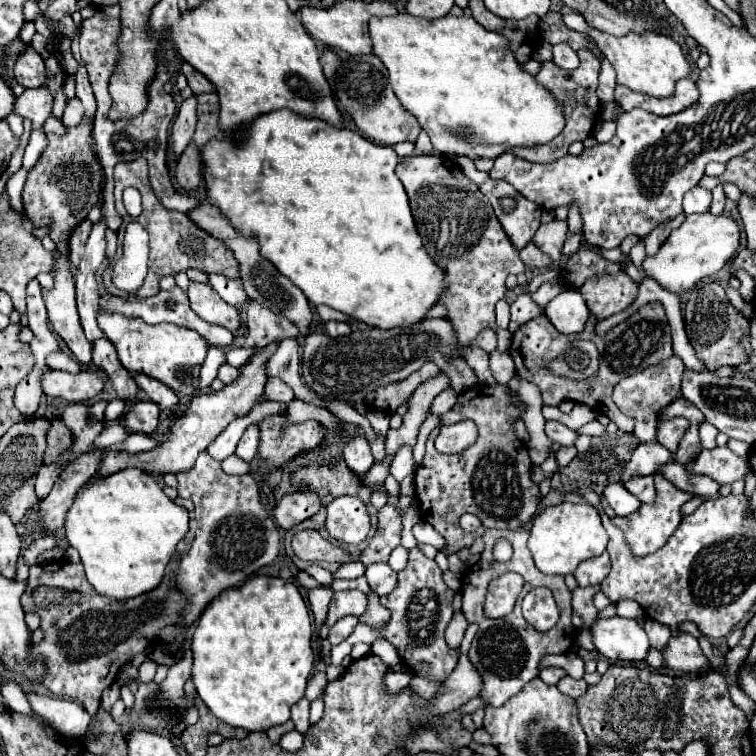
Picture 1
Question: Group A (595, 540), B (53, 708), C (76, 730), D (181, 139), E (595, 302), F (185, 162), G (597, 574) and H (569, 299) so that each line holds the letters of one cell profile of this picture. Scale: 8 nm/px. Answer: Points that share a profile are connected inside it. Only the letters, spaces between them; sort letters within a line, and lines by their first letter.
A
B C
D
E
F
G
H

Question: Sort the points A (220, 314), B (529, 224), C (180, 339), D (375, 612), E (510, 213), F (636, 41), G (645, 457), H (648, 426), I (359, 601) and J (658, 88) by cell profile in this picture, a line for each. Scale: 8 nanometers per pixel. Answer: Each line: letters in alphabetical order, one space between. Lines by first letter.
A
B E
C
D
F J
G
H
I

